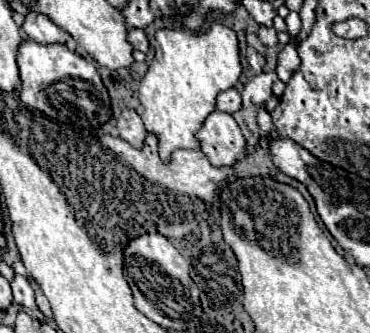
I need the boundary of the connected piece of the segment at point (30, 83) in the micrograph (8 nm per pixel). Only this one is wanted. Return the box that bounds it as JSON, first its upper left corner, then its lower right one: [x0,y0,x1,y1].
[17,40,111,128]

